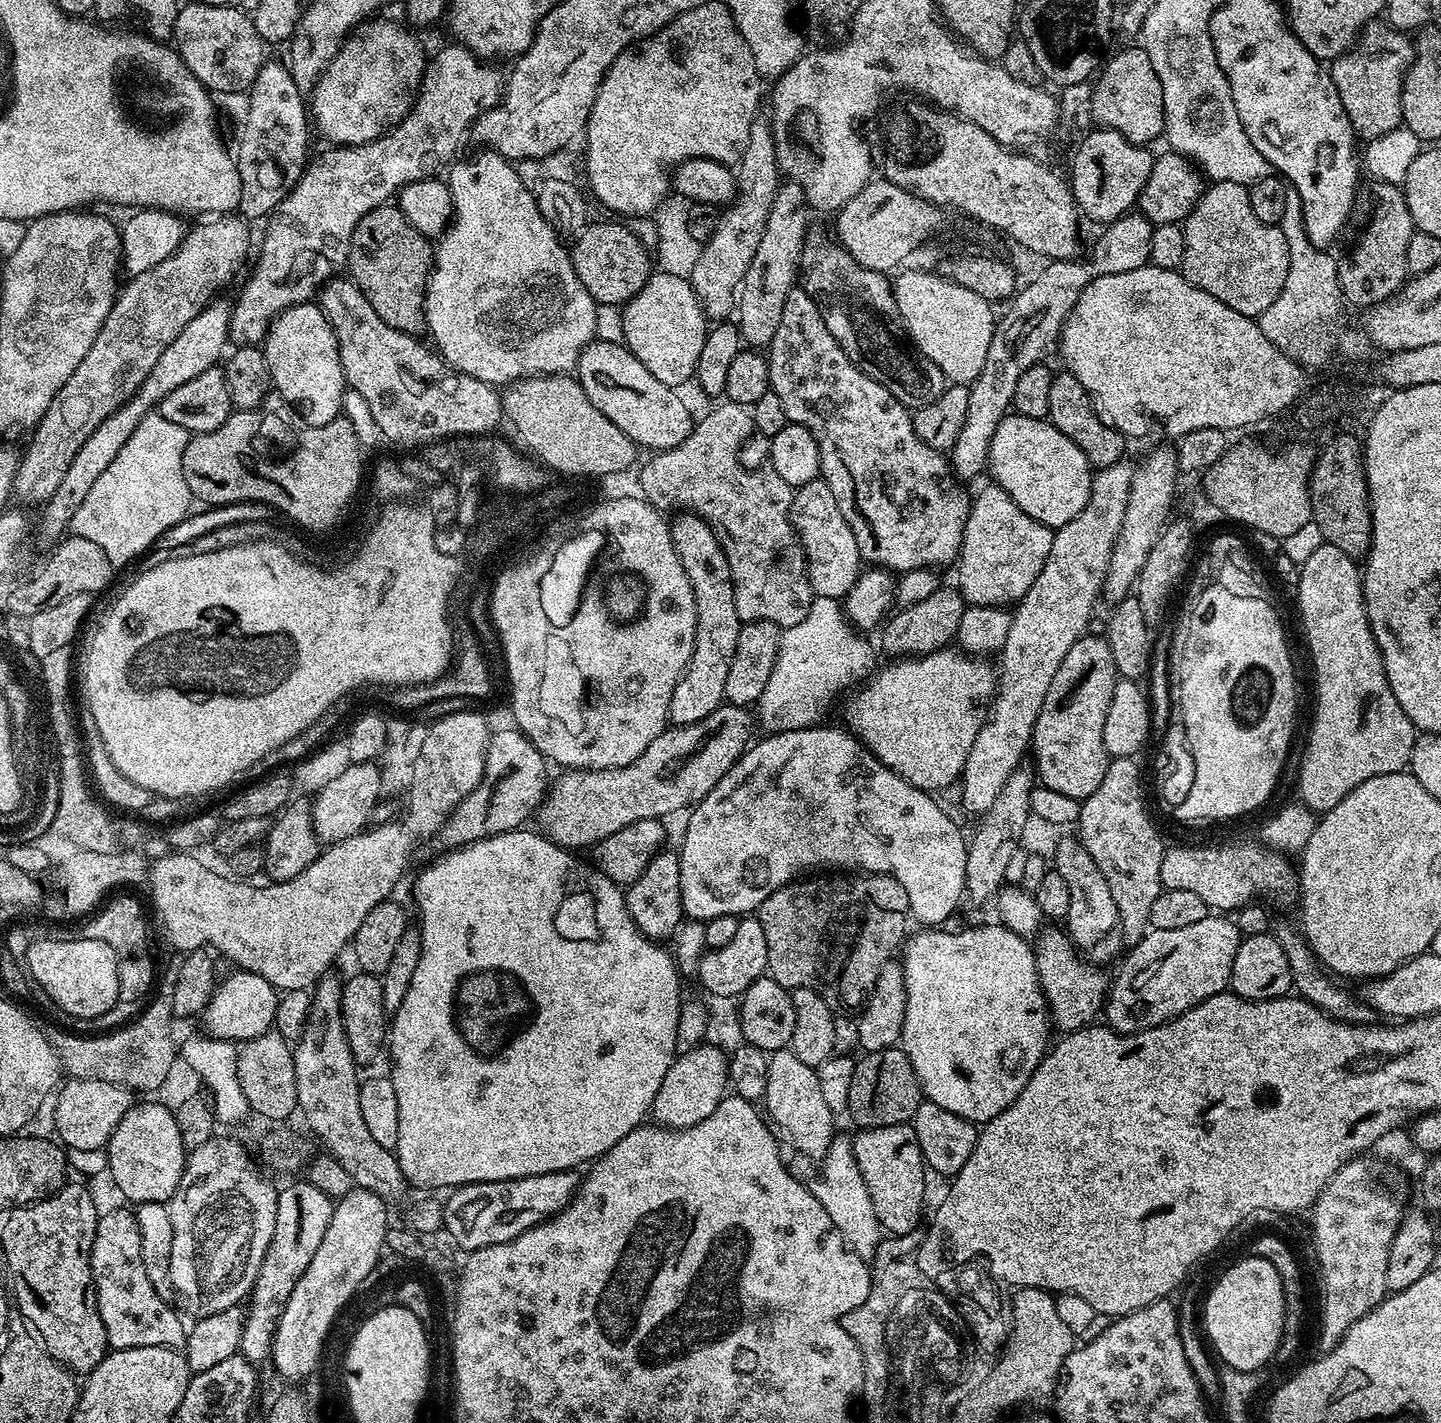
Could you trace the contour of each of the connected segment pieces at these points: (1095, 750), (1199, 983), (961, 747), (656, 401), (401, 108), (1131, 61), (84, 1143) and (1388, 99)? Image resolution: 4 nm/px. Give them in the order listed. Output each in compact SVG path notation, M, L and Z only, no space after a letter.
M1092 635L1081 636L1066 650L1066 658L1062 658L1062 666L1046 690L1046 702L1042 702L1030 745L1031 755L1036 755L1034 772L1039 783L1081 802L1106 778L1110 757L1102 742L1102 726L1106 726L1106 710L1110 710L1118 679L1107 639Z
M1206 914L1202 922L1193 922L1178 930L1158 930L1152 928L1145 931L1139 940L1131 945L1128 957L1120 968L1116 980L1111 981L1103 1015L1108 1015L1107 1027L1115 1032L1140 1032L1144 1028L1162 1026L1168 1020L1182 1015L1186 1010L1206 1002L1214 994L1225 991L1232 983L1234 958L1238 954L1238 946L1242 939L1236 928L1235 919L1228 920L1224 914Z
M952 646L936 652L893 659L881 672L873 671L859 685L860 693L844 708L843 723L847 731L860 737L869 752L873 752L906 783L929 794L939 793L939 788L948 788L952 783L953 787L961 779L966 766L966 754L970 754L970 746L974 746L978 730L982 730L988 721L998 687L997 669L993 665L991 668L984 660L987 659Z
M595 339L580 351L574 369L575 379L580 381L586 398L632 439L641 449L652 448L653 453L665 452L678 446L692 433L694 416L688 413L677 389L658 382L638 358L623 343Z
M392 20L367 24L359 29L360 36L345 39L336 49L310 93L311 123L332 146L369 144L391 132L403 122L420 92L426 52L424 56L409 29Z
M1139 46L1124 48L1121 52L1114 53L1109 58L1108 65L1106 64L1107 60L1103 67L1099 69L1092 84L1091 119L1100 128L1111 128L1113 132L1122 134L1131 144L1148 146L1151 145L1151 140L1158 138L1160 140L1165 135L1162 85L1143 49Z
M69 1079L55 1093L56 1128L60 1131L58 1140L65 1149L78 1150L107 1149L108 1140L114 1134L118 1122L127 1114L134 1103L133 1093L118 1084L97 1080Z
M1372 22L1359 33L1358 39L1343 56L1337 56L1335 60L1331 61L1330 75L1338 90L1338 98L1342 98L1342 106L1350 118L1353 130L1361 141L1369 142L1378 139L1388 131L1394 131L1395 128L1401 127L1404 119L1402 90L1408 68L1412 64L1413 55L1413 41L1405 33L1387 23Z

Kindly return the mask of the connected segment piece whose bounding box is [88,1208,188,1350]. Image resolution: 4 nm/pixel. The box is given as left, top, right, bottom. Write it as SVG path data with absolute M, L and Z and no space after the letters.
M112 1208L96 1221L96 1231L92 1233L92 1251L88 1254L92 1267L92 1285L96 1291L96 1309L106 1326L106 1338L109 1349L137 1348L138 1346L166 1346L177 1350L183 1349L188 1340L186 1324L180 1321L181 1313L169 1301L164 1300L150 1286L146 1278L146 1266L142 1266L142 1234L138 1234L138 1222L135 1211L124 1208Z

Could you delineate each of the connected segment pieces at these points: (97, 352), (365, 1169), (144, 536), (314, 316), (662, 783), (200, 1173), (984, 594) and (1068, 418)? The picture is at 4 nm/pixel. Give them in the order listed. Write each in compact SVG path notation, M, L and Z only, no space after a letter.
M224 214L219 218L212 218L209 224L200 224L197 228L189 227L184 234L184 241L176 247L174 252L158 266L146 270L142 274L131 277L128 285L119 289L118 295L106 322L102 322L102 330L98 330L98 338L94 338L94 346L86 353L86 358L78 362L78 370L66 378L62 390L50 402L46 414L31 429L32 441L28 449L23 449L20 466L12 483L15 499L25 500L28 504L43 505L58 490L58 482L66 478L66 470L70 470L70 462L74 462L74 454L138 390L138 386L146 380L146 374L154 368L154 362L162 358L162 350L190 326L190 322L207 304L211 304L217 295L216 288L220 288L236 272L236 267L244 260L248 252L248 228L239 215Z
M325 974L316 981L308 1005L308 1020L304 1033L295 1043L294 1078L298 1086L298 1112L304 1115L312 1132L325 1144L332 1156L350 1174L353 1185L378 1194L385 1202L400 1200L410 1188L404 1179L395 1151L378 1146L377 1140L366 1130L362 1106L358 1106L361 1081L356 1080L358 1065L346 1042L344 1019L340 1017L341 981Z
M159 414L142 418L138 430L118 450L118 458L106 466L103 474L98 474L98 482L94 482L82 506L74 510L71 535L90 538L90 542L102 546L114 566L128 564L144 551L145 555L163 532L183 522L188 507L194 504L182 474L182 454L189 439L185 428L166 422Z
M319 303L296 304L272 320L262 341L271 387L292 404L308 408L308 424L322 426L341 415L346 389L340 347Z
M723 703L719 708L715 708L710 714L706 714L706 718L702 718L693 724L682 724L679 726L669 726L665 728L662 734L658 734L658 738L654 738L654 742L650 742L650 746L646 746L646 750L642 750L642 754L634 762L630 762L621 768L607 768L606 770L589 770L586 768L573 768L571 770L561 771L561 776L551 781L550 787L547 789L544 802L538 809L538 820L540 816L539 831L548 839L553 840L561 848L569 850L580 850L576 848L591 849L597 842L610 838L610 834L614 834L618 830L622 830L622 826L630 826L639 820L660 820L664 816L672 816L675 812L683 813L685 810L691 809L706 794L710 794L710 790L714 790L714 786L718 786L718 782L722 778L722 774L726 774L726 770L730 770L730 766L734 766L734 762L749 747L748 727L754 724L754 716L748 708L739 708L730 703Z
M213 1135L210 1140L187 1153L180 1184L167 1205L170 1223L174 1225L174 1247L170 1249L172 1290L178 1300L180 1296L179 1307L185 1313L188 1311L192 1318L235 1308L251 1293L262 1260L266 1258L270 1238L274 1238L277 1191L277 1185L272 1185L256 1169L247 1150L228 1136Z
M988 482L980 493L975 493L972 509L964 523L962 546L955 565L956 576L960 579L960 595L969 605L1015 605L1034 585L1038 572L1042 570L1053 533L1053 529L1030 518L1010 493L995 482Z
M1060 370L1053 375L1050 382L1050 410L1047 419L1084 451L1093 469L1106 468L1125 459L1126 437L1118 430L1106 426L1102 418L1098 418L1092 399L1088 397L1088 391L1084 389L1082 382L1078 382L1078 378L1074 378L1072 372Z

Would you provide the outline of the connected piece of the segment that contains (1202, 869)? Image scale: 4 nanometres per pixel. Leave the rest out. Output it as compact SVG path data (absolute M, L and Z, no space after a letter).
M1184 844L1177 848L1165 847L1161 885L1174 890L1190 890L1212 910L1239 910L1245 904L1253 903L1252 892L1272 896L1291 880L1293 883L1294 868L1284 861L1287 859L1281 853L1256 844L1224 844L1221 848L1187 848Z

